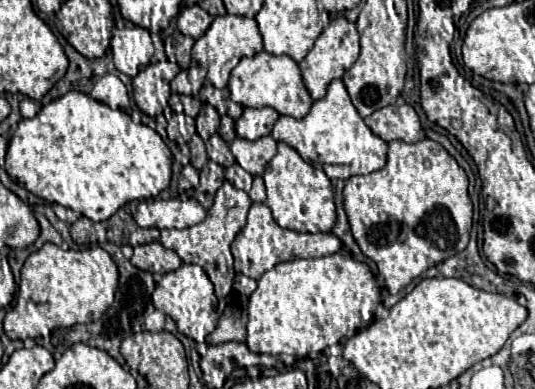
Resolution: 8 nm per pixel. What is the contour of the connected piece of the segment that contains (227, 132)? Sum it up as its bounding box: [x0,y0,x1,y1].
[219,117,237,143]

